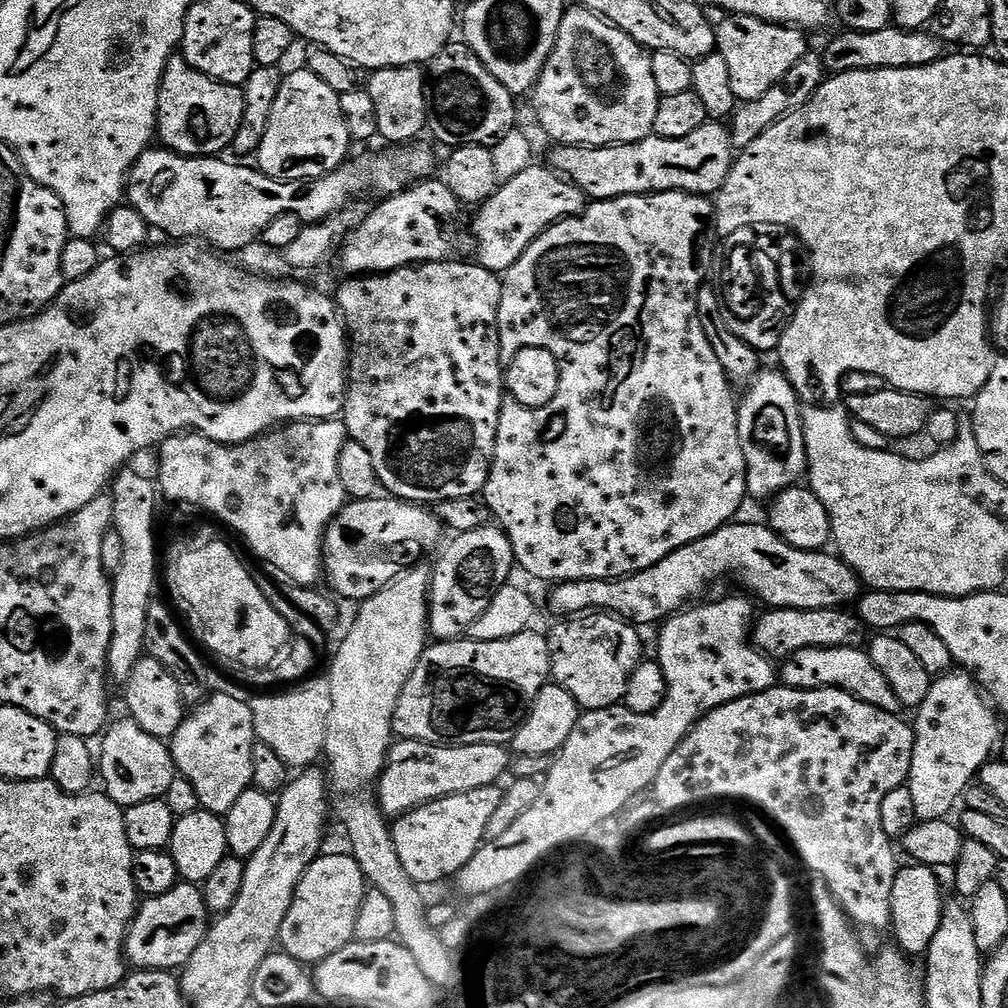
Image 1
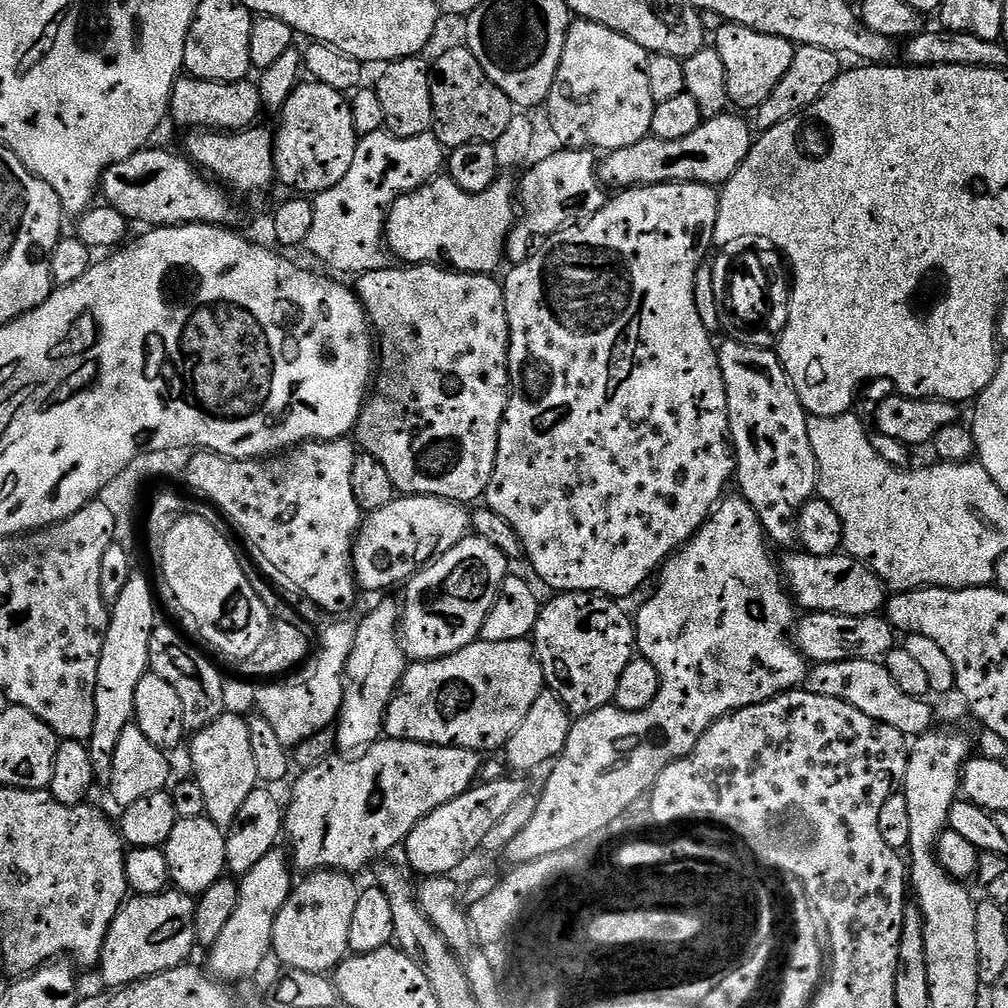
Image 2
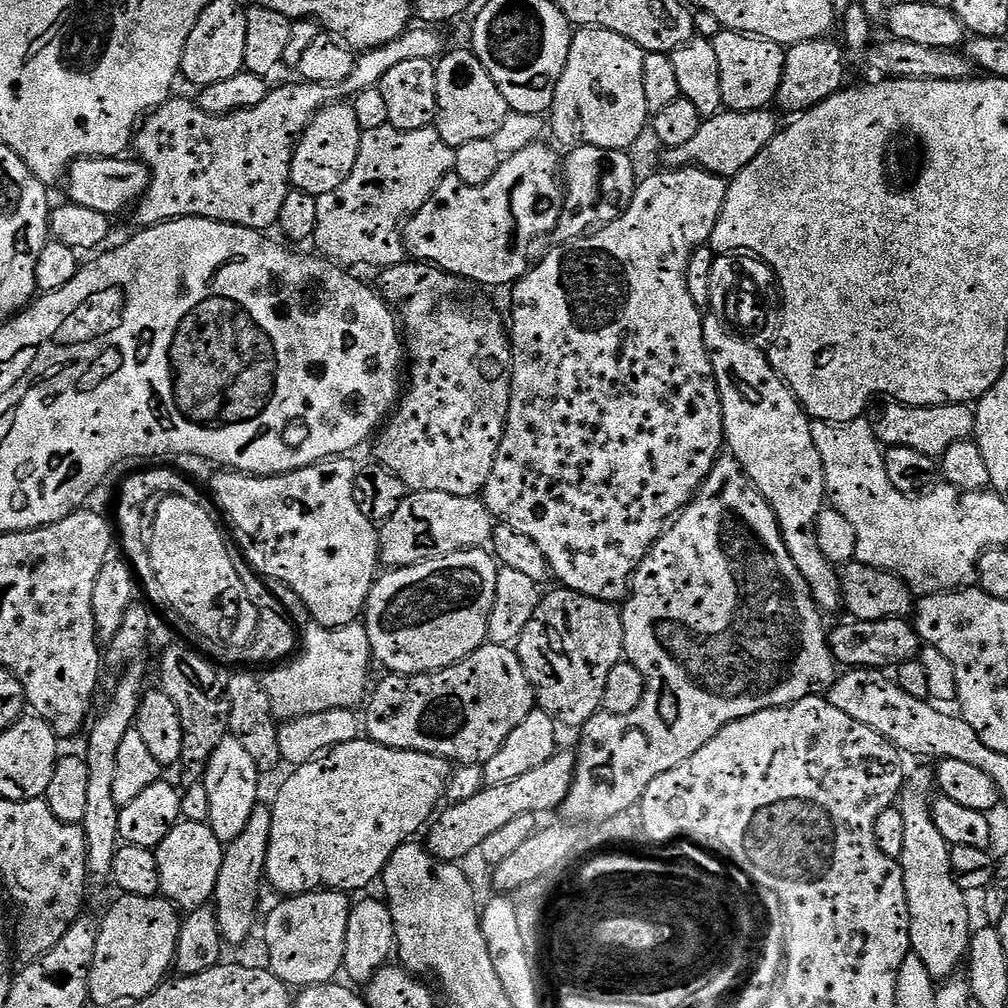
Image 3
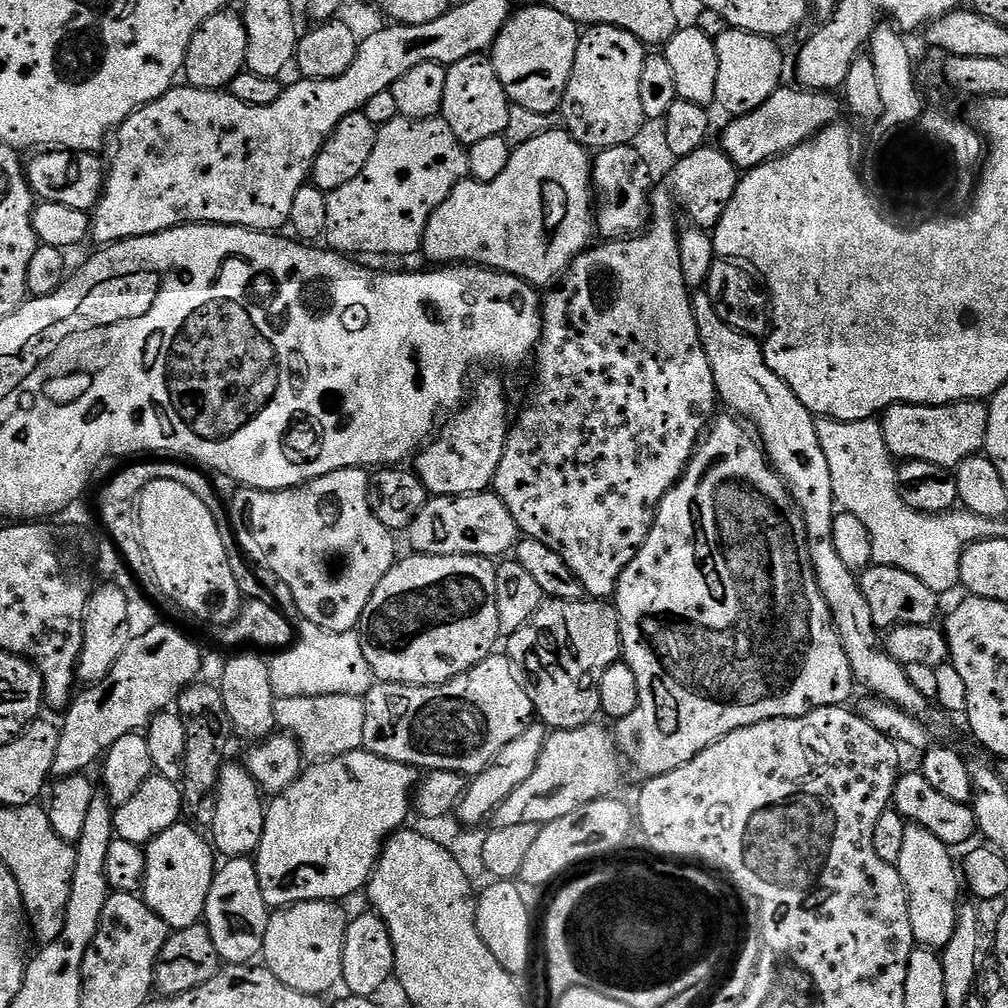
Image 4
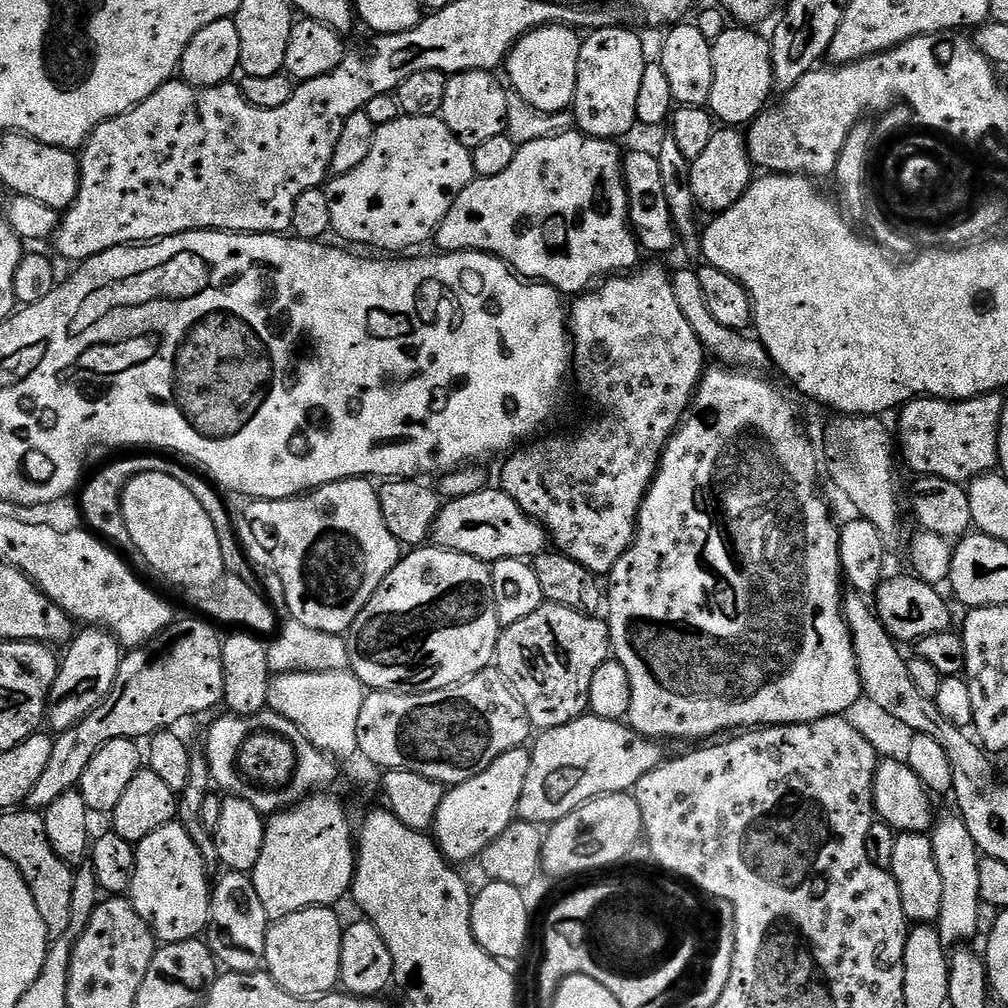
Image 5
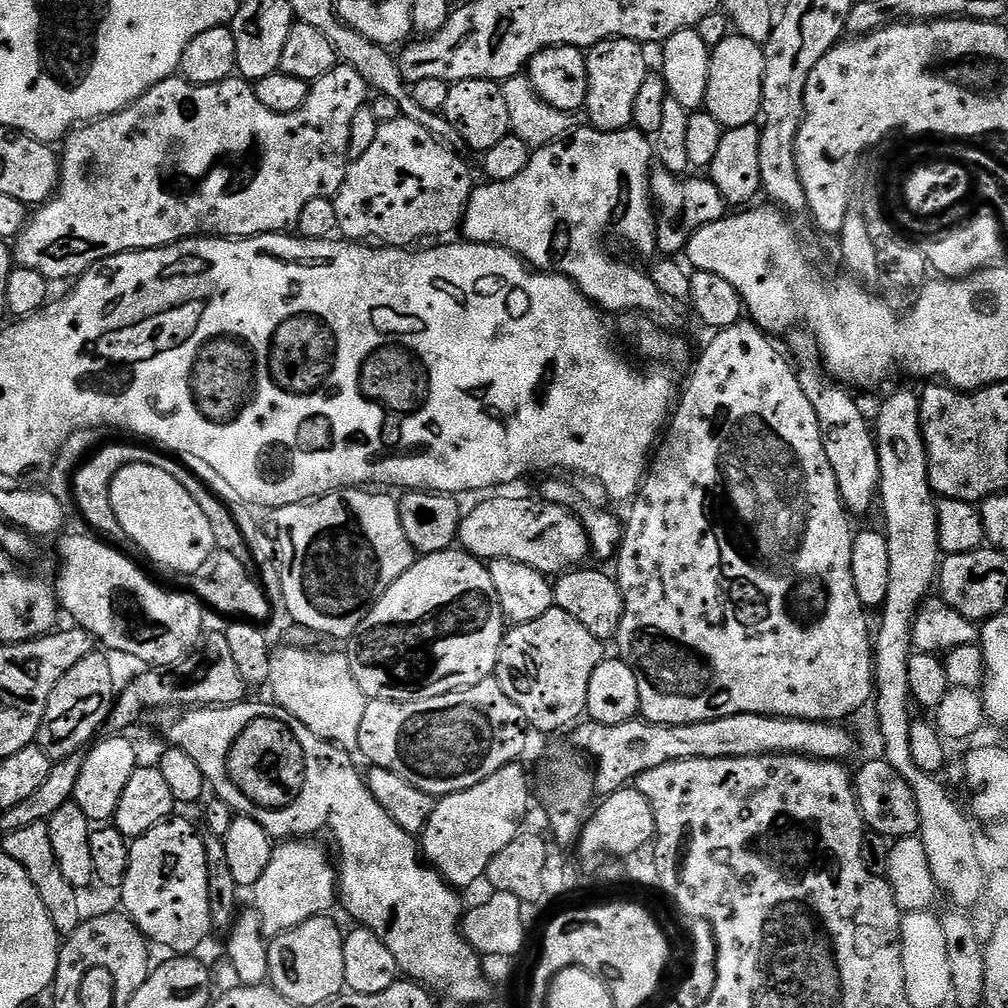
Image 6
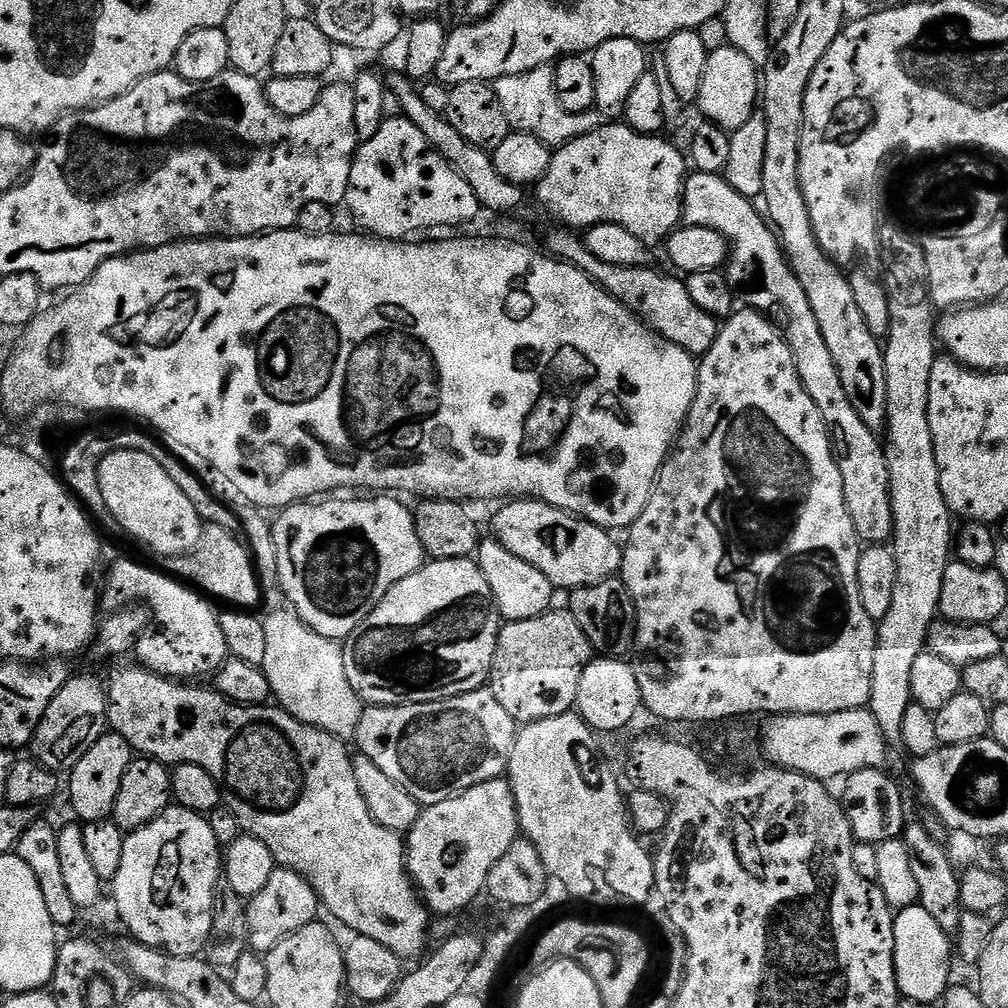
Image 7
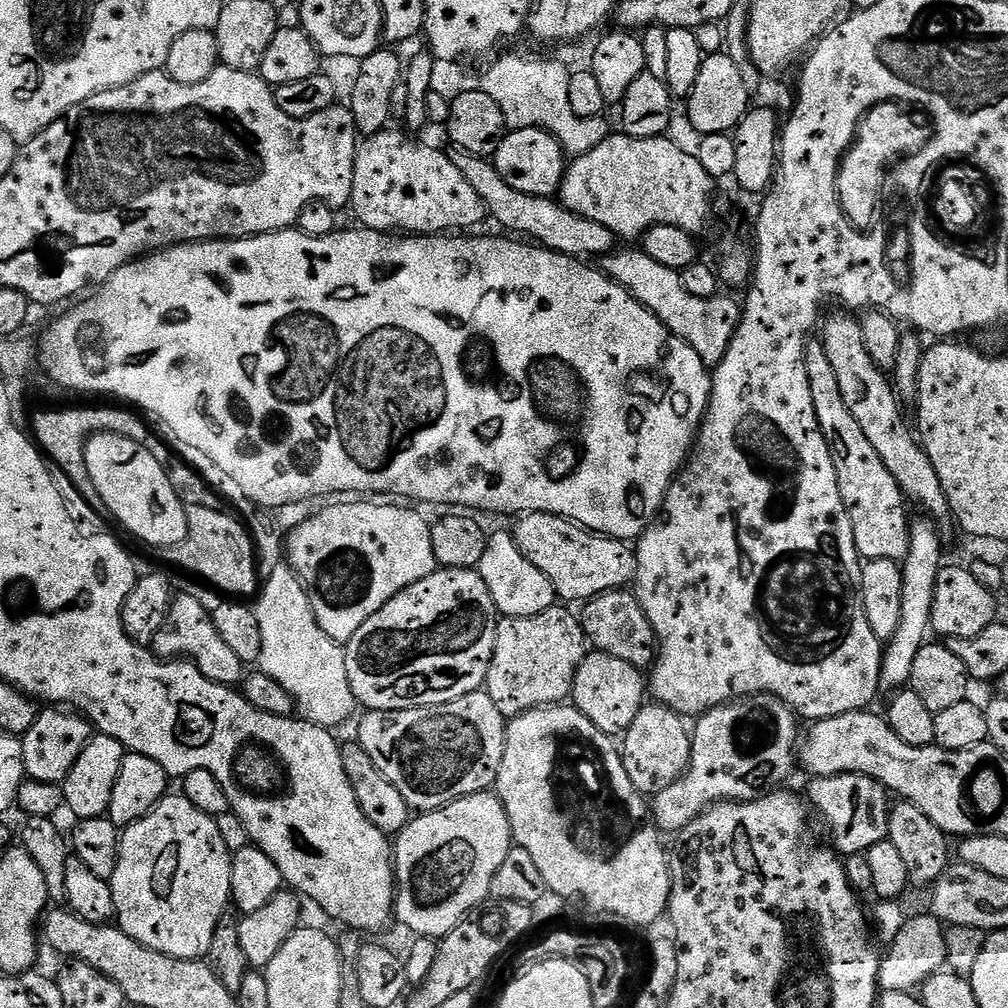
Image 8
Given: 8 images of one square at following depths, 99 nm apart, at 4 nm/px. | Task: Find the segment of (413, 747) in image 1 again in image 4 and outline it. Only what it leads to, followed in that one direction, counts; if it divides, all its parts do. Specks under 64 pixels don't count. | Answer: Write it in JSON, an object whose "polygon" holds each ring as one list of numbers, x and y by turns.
{"polygon":[[358,751,350,754,335,756,329,760,321,760,311,765,313,768,305,767,300,776,286,790,275,793,267,801,264,813,264,829,262,830,262,842,256,847,254,861,257,870,258,882,261,884,262,898,269,909,287,908,289,904,306,902,307,900,330,900,333,902,344,902,347,896,355,892,363,893,372,879,372,872,376,863,380,860,380,854,389,838,405,827,408,820,408,812,414,808,414,793,418,787,417,769,402,762,390,762,390,758,382,758,373,752]]}

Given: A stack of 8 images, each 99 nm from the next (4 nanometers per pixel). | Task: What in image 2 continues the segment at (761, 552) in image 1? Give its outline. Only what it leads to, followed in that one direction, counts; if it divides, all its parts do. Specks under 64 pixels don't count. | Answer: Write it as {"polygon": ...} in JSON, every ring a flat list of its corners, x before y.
{"polygon":[[792,550,782,560,782,572,795,603,808,612,829,612,843,616,874,616,885,607,886,585,860,560,847,554,811,556]]}

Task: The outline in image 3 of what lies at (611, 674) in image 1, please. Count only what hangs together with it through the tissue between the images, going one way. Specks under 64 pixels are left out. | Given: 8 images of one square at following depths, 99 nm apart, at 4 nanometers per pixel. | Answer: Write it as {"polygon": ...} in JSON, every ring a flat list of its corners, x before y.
{"polygon":[[563,586,557,589,557,592,552,592,549,596,547,593,541,599,534,618,521,634,515,650,532,683,532,691,536,694,539,707,552,713,561,725,569,724,575,730,580,730,590,717,603,709,606,678,610,678,610,670,614,670,614,666,625,659,624,617,615,603,590,598]]}

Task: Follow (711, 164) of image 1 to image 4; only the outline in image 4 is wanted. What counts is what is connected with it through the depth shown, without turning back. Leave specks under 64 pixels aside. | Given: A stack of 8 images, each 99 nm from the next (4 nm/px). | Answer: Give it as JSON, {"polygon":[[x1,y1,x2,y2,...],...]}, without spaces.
{"polygon":[[782,86,770,99,762,102,758,110,729,119,729,124,718,140,719,147,736,163,737,169,754,168,758,162,783,156,785,152,817,136,830,124,837,104,837,97,826,92,813,92,799,86]]}

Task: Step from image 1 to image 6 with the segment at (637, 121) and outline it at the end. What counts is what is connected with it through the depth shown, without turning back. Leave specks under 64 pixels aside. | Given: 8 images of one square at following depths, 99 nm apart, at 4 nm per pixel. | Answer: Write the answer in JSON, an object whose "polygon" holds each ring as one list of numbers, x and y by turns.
{"polygon":[[603,40,587,49,588,57,588,102,586,113,593,125,603,132,619,132,632,124,634,98,642,82,650,74,645,49,635,40]]}

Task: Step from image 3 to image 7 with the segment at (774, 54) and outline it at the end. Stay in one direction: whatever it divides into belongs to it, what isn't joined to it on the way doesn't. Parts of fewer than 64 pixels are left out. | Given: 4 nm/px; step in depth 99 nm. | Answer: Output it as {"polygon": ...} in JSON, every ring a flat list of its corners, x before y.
{"polygon":[[725,46,708,53,708,61,706,62,706,70,702,70,702,82,698,86,698,94,696,95,695,107,700,107,700,112,705,121,709,124,716,124,725,132,731,134,737,132,742,126,746,126,746,122,750,122,750,118,754,114,755,106,762,96,762,76,758,71,758,67,752,63,746,54,742,54,740,50,731,46]]}

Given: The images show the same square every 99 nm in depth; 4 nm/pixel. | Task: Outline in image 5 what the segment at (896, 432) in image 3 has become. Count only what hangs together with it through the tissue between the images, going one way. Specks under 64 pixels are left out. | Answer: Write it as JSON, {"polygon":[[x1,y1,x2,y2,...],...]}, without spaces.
{"polygon":[[990,392,986,396,975,396,969,400,938,400,935,398,913,398,899,409,900,415,900,440,898,436,898,452,904,455,910,471,917,477,937,476,956,484,967,485,975,476,982,476,986,472,993,471,997,467,1000,455,998,454,998,438,1000,437,1000,419,1002,410,1006,407,1006,400,1003,400,1000,392]]}

